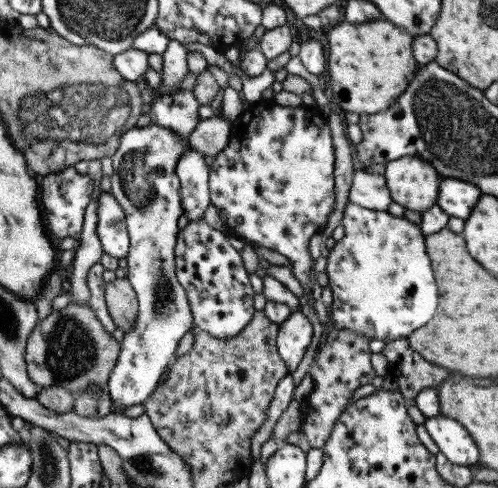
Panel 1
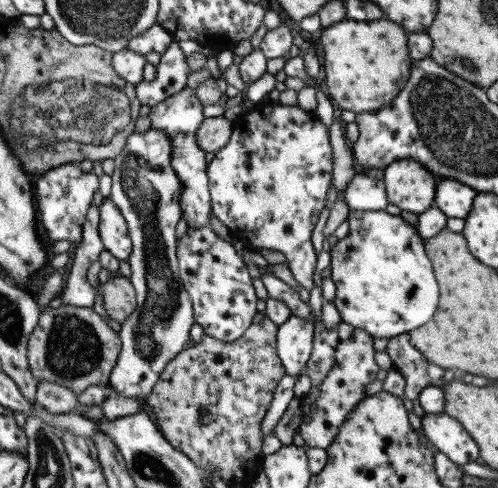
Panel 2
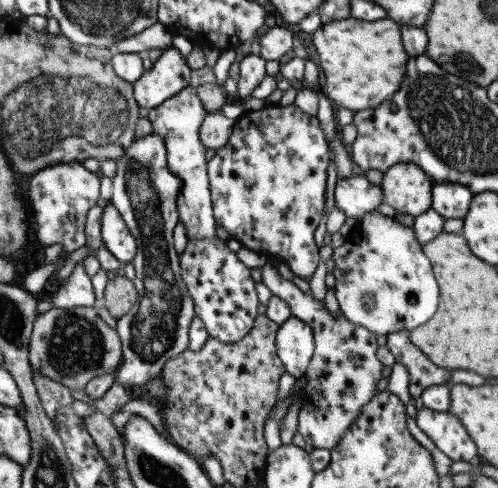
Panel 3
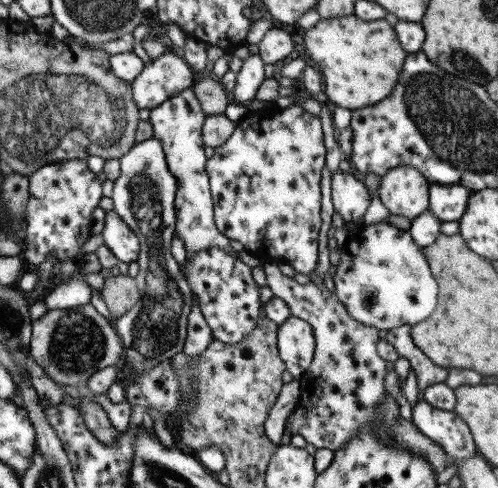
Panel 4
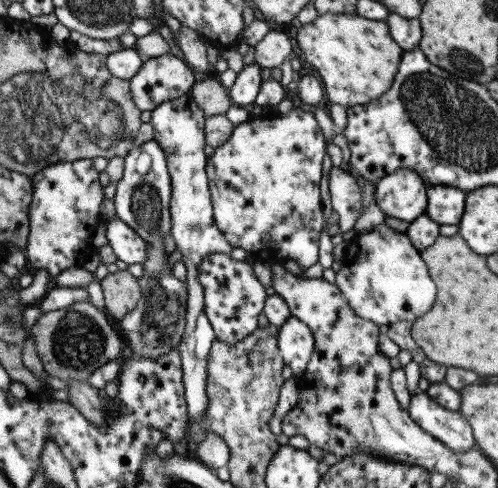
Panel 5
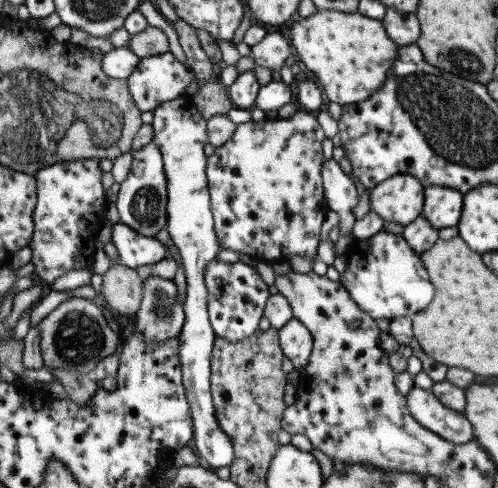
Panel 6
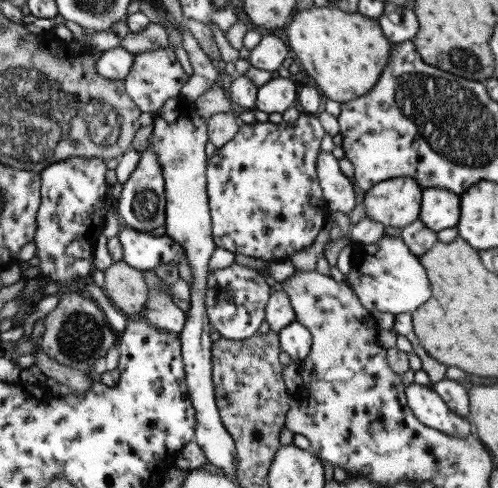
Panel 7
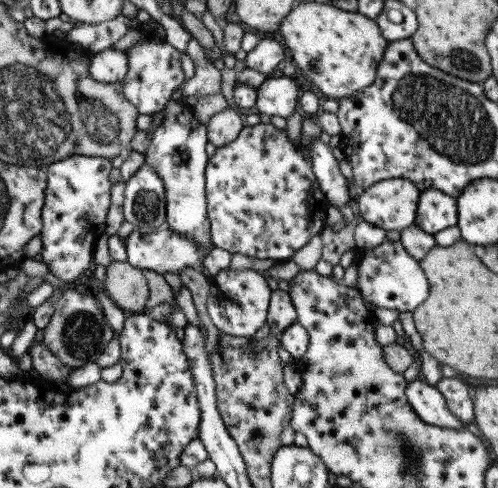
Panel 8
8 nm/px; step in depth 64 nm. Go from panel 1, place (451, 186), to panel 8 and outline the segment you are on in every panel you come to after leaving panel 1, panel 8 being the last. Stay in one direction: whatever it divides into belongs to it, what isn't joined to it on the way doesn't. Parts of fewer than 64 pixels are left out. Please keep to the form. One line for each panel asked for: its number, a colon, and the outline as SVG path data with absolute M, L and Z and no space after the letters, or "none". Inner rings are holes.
2: M437 180L435 188L435 204L447 218L461 218L465 220L471 212L473 198L479 192L463 182L457 180Z
3: M433 184L433 204L431 208L443 216L445 220L451 218L465 218L469 212L471 198L475 194L461 184Z
4: M429 186L429 210L441 222L459 222L469 196L471 190L465 186Z
5: M427 186L427 210L425 214L433 218L439 226L459 224L465 210L467 192L447 186Z
6: M429 186L423 190L423 218L435 230L457 226L463 210L463 194L445 186Z
7: M427 188L421 194L419 220L435 234L445 228L455 228L459 222L459 194L443 188Z
8: M423 190L417 202L417 216L415 222L417 228L421 228L427 234L445 230L449 226L457 226L457 198L443 194L441 190Z

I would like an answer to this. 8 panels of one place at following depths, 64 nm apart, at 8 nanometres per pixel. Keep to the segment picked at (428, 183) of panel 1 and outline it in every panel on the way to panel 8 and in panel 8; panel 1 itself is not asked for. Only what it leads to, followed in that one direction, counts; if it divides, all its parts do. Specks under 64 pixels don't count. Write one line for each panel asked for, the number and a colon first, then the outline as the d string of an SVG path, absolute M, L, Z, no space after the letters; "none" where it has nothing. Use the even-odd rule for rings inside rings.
2: M399 160L391 162L383 170L383 184L387 192L389 204L421 214L435 204L435 188L437 178L425 166L415 160Z
3: M395 164L383 174L383 182L379 184L383 192L383 204L393 206L397 212L419 216L427 212L433 204L433 182L417 164Z
4: M395 166L389 170L377 188L381 204L397 216L413 220L429 210L429 182L413 166Z
5: M395 170L375 184L375 204L385 216L411 224L427 210L427 184L413 170Z
6: M395 174L375 188L369 196L369 212L379 214L383 222L397 222L403 228L423 214L425 186L411 174Z
7: M389 178L369 188L361 204L373 222L403 230L419 218L421 194L423 188L413 178Z
8: M395 178L369 186L359 198L359 214L363 222L387 230L403 230L415 222L421 190L411 180Z

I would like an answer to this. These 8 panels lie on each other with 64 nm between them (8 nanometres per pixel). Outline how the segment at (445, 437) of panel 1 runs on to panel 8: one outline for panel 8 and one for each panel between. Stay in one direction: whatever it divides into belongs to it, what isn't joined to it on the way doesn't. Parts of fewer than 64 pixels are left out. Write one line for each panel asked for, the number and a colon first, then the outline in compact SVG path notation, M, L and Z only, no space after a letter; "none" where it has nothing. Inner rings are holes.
2: M423 414L421 416L421 428L427 440L443 452L451 462L455 464L467 464L477 462L479 458L479 446L473 442L473 438L465 432L465 428L447 414Z
3: M419 408L415 416L421 432L447 456L451 462L475 462L477 446L467 434L461 420L449 412L437 412L431 408Z
4: M417 400L411 412L411 422L417 430L441 446L451 458L471 458L477 454L469 426L453 410L439 410L425 400Z
5: M415 392L409 402L409 418L427 434L443 442L453 452L467 452L475 446L473 430L463 414L451 412L433 402L425 392Z
6: M413 386L405 400L407 400L407 410L415 418L415 422L431 430L433 434L441 436L443 440L449 440L453 444L467 444L475 438L469 420L463 414L439 402L431 390L421 390Z
7: M411 384L405 388L405 398L407 398L407 408L413 410L413 416L429 426L435 428L443 434L465 438L473 434L473 426L467 418L461 418L459 414L451 412L447 404L441 400L441 396L431 388L431 386L419 386Z
8: M413 380L407 382L405 386L405 396L407 402L411 406L411 410L415 410L417 418L429 426L441 426L441 428L455 428L455 430L465 430L471 428L469 424L463 424L445 404L443 394L427 384L425 380Z

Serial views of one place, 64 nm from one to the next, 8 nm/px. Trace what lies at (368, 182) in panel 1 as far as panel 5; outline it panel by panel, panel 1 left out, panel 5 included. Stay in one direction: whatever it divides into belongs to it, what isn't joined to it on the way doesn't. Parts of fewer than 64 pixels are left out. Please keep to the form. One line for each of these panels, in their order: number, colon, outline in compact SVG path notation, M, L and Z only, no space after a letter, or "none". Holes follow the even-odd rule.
2: M359 170L351 184L343 190L343 200L349 206L349 210L361 210L361 212L383 212L389 204L385 184L383 180L375 180L367 176L363 170Z
3: M361 174L351 178L337 178L335 184L335 208L343 210L347 218L361 218L383 204L381 186L369 182Z
4: M337 170L335 174L331 174L331 202L335 214L341 214L347 224L357 222L365 216L371 198L363 182L355 180L351 174L343 174Z
5: M331 168L329 174L327 174L327 182L329 182L331 208L339 216L337 218L339 232L335 236L331 236L331 244L337 246L337 244L343 242L343 234L347 230L353 230L353 224L361 216L359 214L359 210L361 210L361 190L359 190L355 178L351 178L349 172L345 172L341 168Z

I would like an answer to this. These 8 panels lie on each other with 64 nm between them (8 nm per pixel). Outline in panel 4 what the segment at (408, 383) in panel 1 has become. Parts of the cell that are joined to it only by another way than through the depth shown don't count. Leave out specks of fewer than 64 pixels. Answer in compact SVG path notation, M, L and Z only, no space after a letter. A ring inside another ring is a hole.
M409 324L397 326L397 328L391 328L385 334L385 340L395 348L395 354L399 358L405 358L409 362L409 366L413 368L415 378L417 378L417 390L425 390L429 386L445 382L447 376L449 376L449 370L445 370L445 368L435 366L433 362L429 362L425 358L425 354L413 344L409 332L411 332Z

